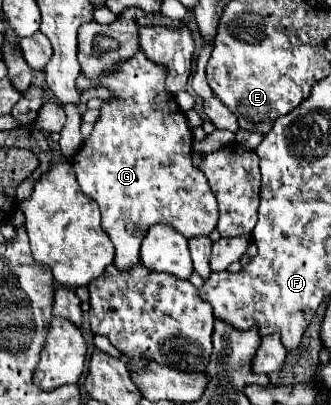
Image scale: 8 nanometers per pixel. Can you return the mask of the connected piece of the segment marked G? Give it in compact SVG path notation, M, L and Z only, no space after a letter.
M142 51L120 63L118 71L112 75L102 77L100 83L112 89L114 97L106 99L102 105L102 115L96 121L90 137L82 143L80 151L72 159L80 189L100 205L102 229L110 235L116 247L114 265L120 269L140 263L140 241L154 223L168 223L186 239L208 235L218 223L218 205L208 179L192 165L192 131L184 113L178 111L176 101L166 91L164 81L166 69L146 59Z

